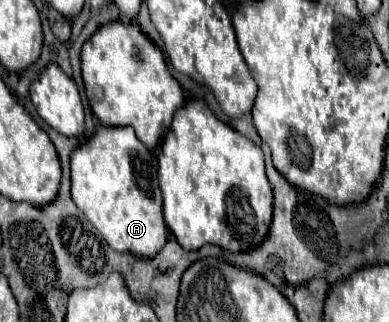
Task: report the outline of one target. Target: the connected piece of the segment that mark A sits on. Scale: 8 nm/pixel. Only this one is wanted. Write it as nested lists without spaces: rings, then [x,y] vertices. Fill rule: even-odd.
[[[99,125],[85,143],[75,147],[71,153],[71,197],[79,211],[83,211],[83,215],[97,229],[97,233],[119,253],[151,257],[157,255],[167,241],[163,199],[157,183],[157,157],[137,139],[131,127]]]

